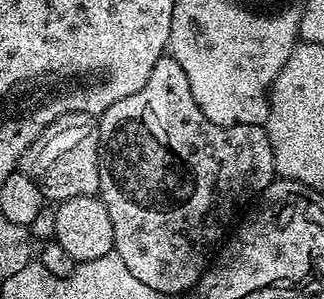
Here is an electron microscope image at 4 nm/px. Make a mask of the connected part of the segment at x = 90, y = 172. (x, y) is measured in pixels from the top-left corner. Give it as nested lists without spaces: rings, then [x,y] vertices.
[[[85,112],[63,114],[53,124],[41,132],[41,136],[23,154],[21,173],[29,176],[37,188],[41,188],[44,199],[48,203],[58,204],[73,196],[98,195],[99,193],[99,123],[96,115]]]

